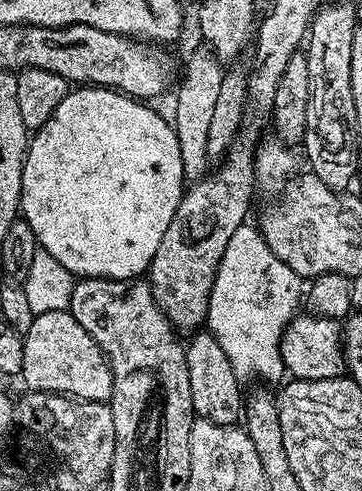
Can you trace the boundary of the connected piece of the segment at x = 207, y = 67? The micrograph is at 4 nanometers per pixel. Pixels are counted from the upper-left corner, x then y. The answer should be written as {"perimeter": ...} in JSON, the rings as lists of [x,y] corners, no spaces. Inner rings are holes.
{"perimeter":[[[208,49],[193,51],[185,63],[185,80],[176,88],[177,108],[171,114],[171,122],[179,137],[179,153],[183,157],[185,178],[196,181],[206,174],[207,164],[207,133],[210,130],[211,117],[214,115],[215,101],[218,100],[220,85],[226,72],[216,55]]]}

